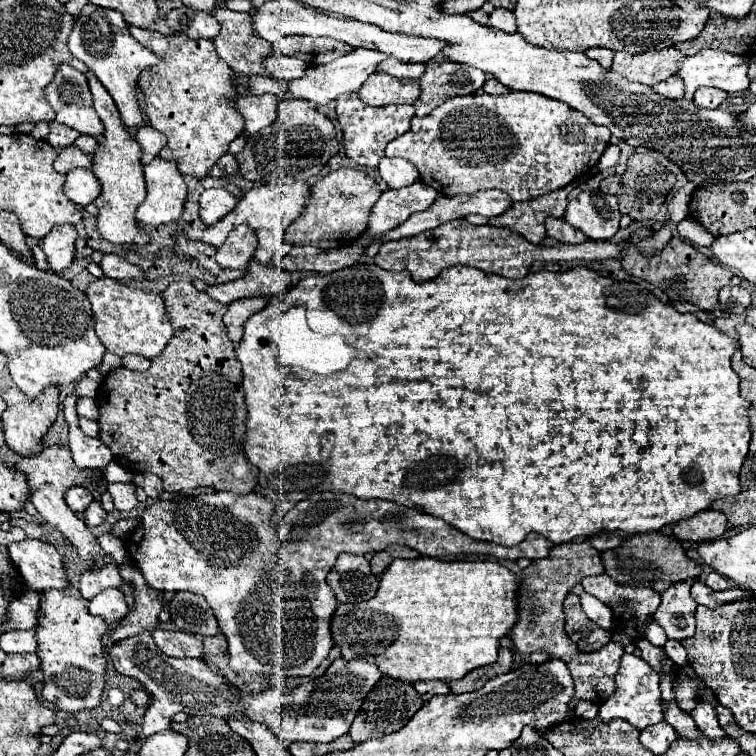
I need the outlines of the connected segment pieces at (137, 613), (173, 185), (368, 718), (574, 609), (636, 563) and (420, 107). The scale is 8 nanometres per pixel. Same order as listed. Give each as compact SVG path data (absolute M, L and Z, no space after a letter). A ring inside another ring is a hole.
M133 563L122 564L118 568L120 575L135 585L135 607L117 623L111 633L111 641L123 641L141 631L153 631L159 623L159 611L163 609L159 591L147 587L141 571Z
M155 157L143 167L147 181L147 199L137 209L137 219L145 225L177 221L183 213L187 185L175 161Z
M383 677L371 691L369 695L365 697L351 729L349 729L349 735L355 743L363 743L367 739L373 739L373 737L381 737L381 735L389 735L389 733L395 733L399 731L421 707L423 707L423 699L421 695L413 689L411 683L403 683L399 679L391 679L391 677Z
M569 593L565 597L563 609L565 609L565 631L567 631L569 639L583 653L591 653L591 651L595 651L611 641L611 633L601 629L597 623L593 623L585 615L585 611L581 609L579 597L575 593Z
M643 533L643 535L627 537L621 547L605 551L601 557L603 557L605 573L611 575L615 581L631 587L649 587L657 593L665 591L673 583L697 579L703 571L699 563L687 557L681 541L663 533Z
M443 53L427 63L427 71L421 77L421 97L415 101L419 117L429 115L445 99L457 95L471 95L487 81L487 73L467 67L463 63L449 61Z

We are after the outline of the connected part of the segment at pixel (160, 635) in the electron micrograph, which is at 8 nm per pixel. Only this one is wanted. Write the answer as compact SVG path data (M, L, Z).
M155 629L153 639L157 647L169 657L201 657L203 655L203 641L185 631L165 631Z

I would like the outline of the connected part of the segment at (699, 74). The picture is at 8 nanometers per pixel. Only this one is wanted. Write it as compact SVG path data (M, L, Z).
M703 49L681 63L677 75L685 81L685 99L691 101L697 87L709 85L727 93L737 93L749 87L749 59L743 55Z

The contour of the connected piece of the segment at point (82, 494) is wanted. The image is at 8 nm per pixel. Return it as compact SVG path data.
M71 487L71 489L67 491L65 499L67 499L67 505L69 505L75 513L85 511L85 509L89 507L89 503L93 501L91 493L89 493L87 489L83 489L83 487Z

